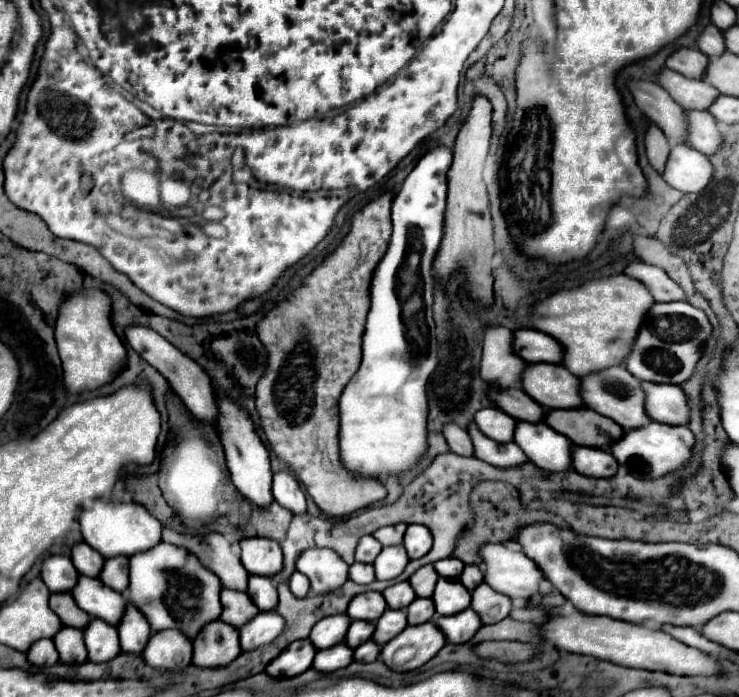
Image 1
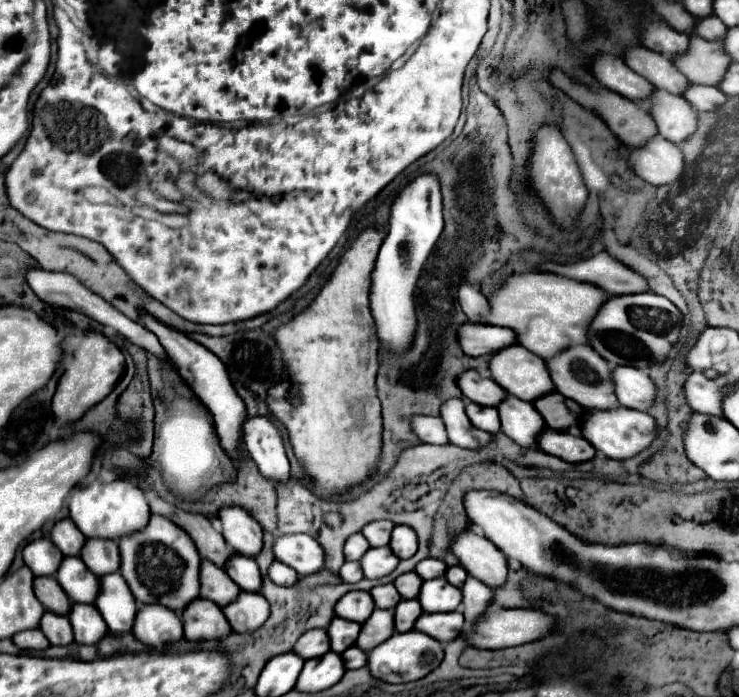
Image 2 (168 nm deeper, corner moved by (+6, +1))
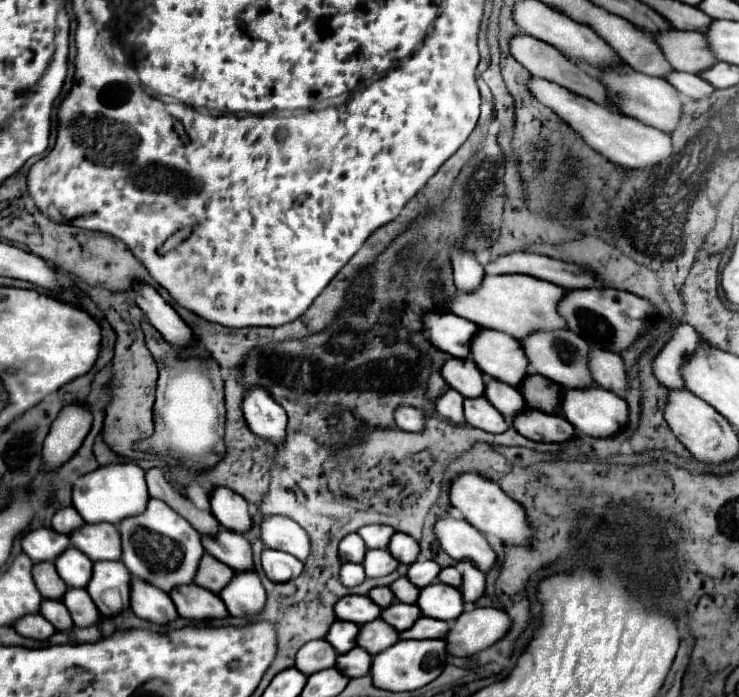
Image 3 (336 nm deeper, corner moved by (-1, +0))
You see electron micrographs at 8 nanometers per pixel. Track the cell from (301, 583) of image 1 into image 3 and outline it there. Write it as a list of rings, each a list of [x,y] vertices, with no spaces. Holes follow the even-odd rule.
[[[264,550],[262,568],[272,582],[286,582],[286,580],[294,580],[296,576],[300,576],[304,570],[304,564],[286,552]]]

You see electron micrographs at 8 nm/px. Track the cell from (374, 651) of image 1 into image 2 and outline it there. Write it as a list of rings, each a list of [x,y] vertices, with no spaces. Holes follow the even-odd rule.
[[[349,647],[345,653],[341,653],[341,659],[347,669],[361,669],[367,665],[367,655],[359,647]]]

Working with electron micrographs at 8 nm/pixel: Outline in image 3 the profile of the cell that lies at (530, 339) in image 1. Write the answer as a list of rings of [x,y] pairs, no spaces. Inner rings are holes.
[[[456,314],[428,316],[430,342],[454,358],[466,358],[470,354],[470,344],[478,330],[480,328],[474,322]]]

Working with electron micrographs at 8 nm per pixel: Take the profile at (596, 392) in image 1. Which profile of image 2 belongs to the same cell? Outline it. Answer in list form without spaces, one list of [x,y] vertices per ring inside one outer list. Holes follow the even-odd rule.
[[[589,345],[569,347],[569,351],[561,351],[561,355],[557,355],[557,359],[545,359],[545,365],[549,369],[549,375],[551,375],[551,381],[553,381],[555,389],[561,395],[581,403],[581,407],[585,407],[585,409],[613,409],[613,407],[619,407],[615,391],[613,391],[611,367]]]

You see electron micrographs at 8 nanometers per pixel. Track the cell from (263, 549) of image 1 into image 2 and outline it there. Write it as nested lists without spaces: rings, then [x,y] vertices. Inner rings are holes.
[[[239,505],[221,507],[217,513],[221,525],[223,525],[223,537],[225,541],[243,555],[255,557],[261,551],[261,525]]]

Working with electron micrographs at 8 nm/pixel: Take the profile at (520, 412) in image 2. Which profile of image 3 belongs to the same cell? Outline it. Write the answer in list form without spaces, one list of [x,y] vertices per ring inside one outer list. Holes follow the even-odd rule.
[[[484,376],[484,380],[486,380],[486,384],[488,384],[488,392],[484,392],[484,396],[492,402],[492,406],[494,406],[508,422],[512,422],[518,414],[522,414],[522,412],[526,410],[524,396],[522,396],[516,388],[508,386],[508,384],[500,382],[500,380],[492,380],[490,376]]]

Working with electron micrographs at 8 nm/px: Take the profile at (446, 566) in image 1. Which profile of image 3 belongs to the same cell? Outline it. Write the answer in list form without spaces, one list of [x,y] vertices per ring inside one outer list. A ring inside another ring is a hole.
[[[418,560],[418,562],[410,564],[406,576],[410,578],[412,584],[416,584],[418,588],[424,588],[424,586],[428,586],[428,584],[432,584],[432,582],[438,580],[440,570],[442,568],[434,560],[424,560],[424,562]]]

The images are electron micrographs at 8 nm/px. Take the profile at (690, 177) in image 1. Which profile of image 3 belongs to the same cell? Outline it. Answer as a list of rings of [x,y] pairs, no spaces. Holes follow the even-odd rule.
[[[532,78],[530,80],[530,92],[538,102],[552,108],[564,122],[568,122],[582,138],[584,142],[600,152],[610,162],[628,168],[628,170],[646,170],[662,164],[666,158],[672,156],[672,138],[656,128],[650,128],[646,124],[640,124],[640,120],[624,116],[616,112],[614,108],[604,108],[598,104],[592,104],[592,100],[584,100],[566,88],[560,88],[558,84],[550,84],[548,80]]]

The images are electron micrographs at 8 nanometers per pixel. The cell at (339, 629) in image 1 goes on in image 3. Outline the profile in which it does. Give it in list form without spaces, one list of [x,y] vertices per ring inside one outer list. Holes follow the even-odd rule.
[[[326,638],[310,640],[296,654],[296,668],[302,670],[306,676],[310,676],[316,670],[332,668],[334,664],[336,664],[336,650],[332,648],[332,644]]]

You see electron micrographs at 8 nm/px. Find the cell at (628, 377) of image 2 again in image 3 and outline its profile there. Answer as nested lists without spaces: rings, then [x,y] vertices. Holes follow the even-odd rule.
[[[598,348],[590,350],[590,370],[594,380],[618,396],[624,396],[630,388],[630,378],[624,368],[624,360],[614,352],[600,352]]]

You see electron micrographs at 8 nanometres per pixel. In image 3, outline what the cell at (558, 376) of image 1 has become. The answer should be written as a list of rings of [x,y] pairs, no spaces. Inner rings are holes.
[[[480,330],[480,336],[472,340],[472,358],[484,374],[512,388],[520,388],[528,376],[528,356],[522,344],[504,332]]]

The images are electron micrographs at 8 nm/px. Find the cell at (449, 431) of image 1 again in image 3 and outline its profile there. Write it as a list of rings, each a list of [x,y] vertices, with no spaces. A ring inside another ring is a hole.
[[[412,406],[398,408],[396,410],[396,424],[406,432],[422,432],[426,428],[426,414],[412,408]]]

